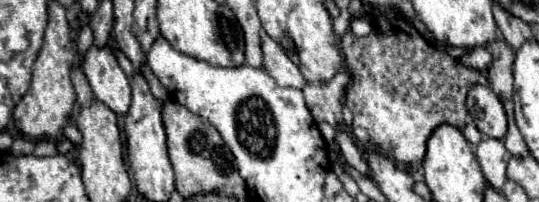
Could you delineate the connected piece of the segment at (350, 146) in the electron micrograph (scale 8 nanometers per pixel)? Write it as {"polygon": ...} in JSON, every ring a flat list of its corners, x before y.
{"polygon":[[340,131,340,133,338,133,338,145,340,145,340,151,344,153,346,161,348,161,354,169,358,169,360,173,368,173,368,167,366,167,366,163,364,163,362,157,360,157,360,149,358,149,356,141,354,141,346,131]]}

